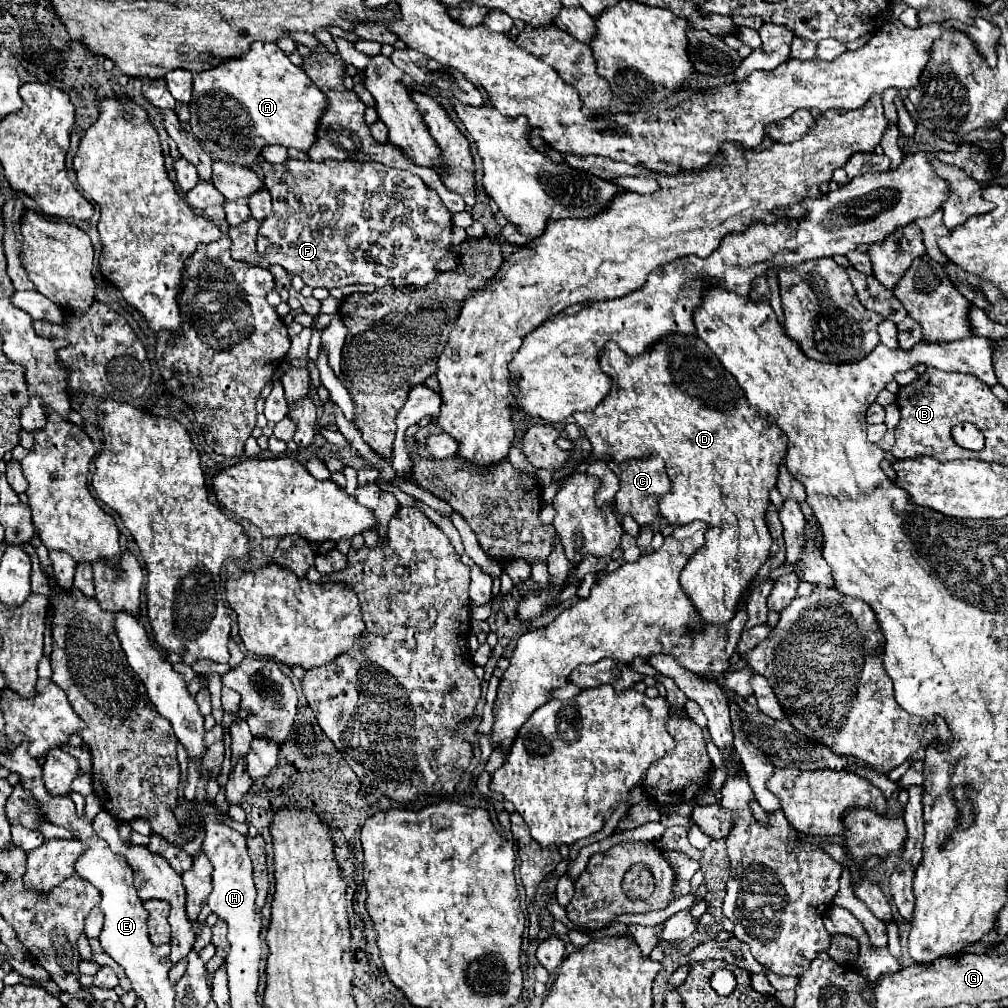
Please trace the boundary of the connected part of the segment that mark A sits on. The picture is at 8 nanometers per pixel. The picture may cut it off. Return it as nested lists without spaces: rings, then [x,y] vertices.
[[[253,43],[249,53],[237,59],[227,59],[209,71],[195,73],[193,97],[189,103],[189,123],[195,139],[201,143],[201,147],[205,147],[205,151],[211,153],[213,159],[251,167],[265,145],[295,147],[307,153],[315,141],[317,121],[323,115],[325,105],[327,99],[317,89],[317,85],[305,75],[303,69],[295,67],[275,43]]]

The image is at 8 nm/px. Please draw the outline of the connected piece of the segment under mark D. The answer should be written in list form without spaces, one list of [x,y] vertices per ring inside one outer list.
[[[665,335],[665,339],[657,339],[657,343],[653,343],[653,347],[649,351],[645,351],[645,355],[637,355],[637,357],[629,357],[625,355],[625,351],[621,351],[615,343],[607,343],[601,349],[599,355],[599,367],[605,375],[609,375],[613,379],[611,391],[609,395],[597,405],[595,411],[589,413],[573,413],[573,419],[577,421],[577,425],[585,431],[591,447],[593,447],[593,457],[603,459],[603,455],[609,455],[617,461],[627,461],[627,459],[641,459],[645,455],[659,455],[665,461],[667,467],[667,475],[671,479],[671,491],[667,495],[663,495],[659,499],[659,511],[661,515],[671,523],[671,525],[685,525],[689,521],[705,521],[709,525],[707,533],[705,533],[705,545],[691,557],[691,561],[685,565],[683,573],[681,573],[681,587],[685,589],[685,593],[689,595],[689,599],[693,601],[695,609],[699,611],[701,619],[705,623],[727,623],[733,619],[735,609],[739,605],[739,599],[745,595],[751,579],[757,575],[759,567],[765,563],[765,559],[769,557],[769,547],[771,547],[771,535],[765,523],[765,509],[769,503],[769,491],[775,487],[777,483],[777,473],[779,473],[779,463],[785,457],[787,451],[787,437],[785,433],[777,427],[775,419],[771,415],[765,415],[763,411],[757,411],[755,407],[751,407],[741,391],[741,387],[737,385],[737,381],[733,379],[733,375],[729,371],[725,371],[725,367],[721,367],[721,361],[713,355],[713,351],[695,335]]]

